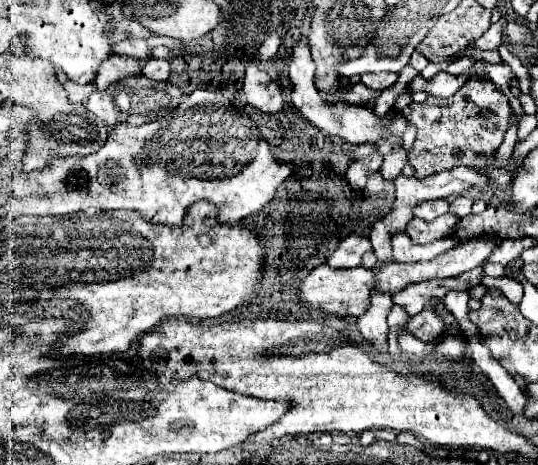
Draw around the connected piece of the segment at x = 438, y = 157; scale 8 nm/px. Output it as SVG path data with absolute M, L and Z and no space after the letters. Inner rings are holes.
M470 76L468 82L450 98L428 98L422 104L410 104L402 114L416 126L416 142L408 154L408 162L416 168L416 178L452 170L460 164L472 164L486 170L484 160L474 154L492 154L498 150L506 126L512 120L508 98L492 82L482 82L478 76Z

